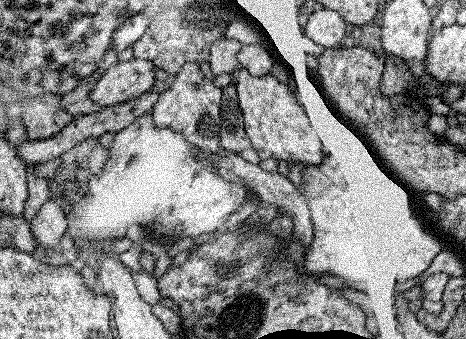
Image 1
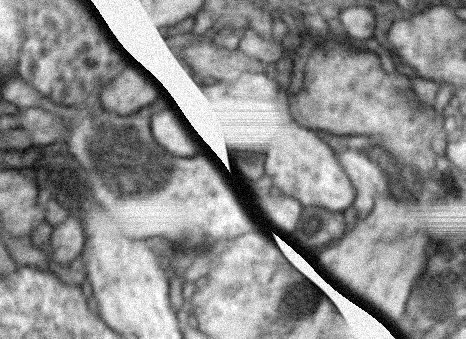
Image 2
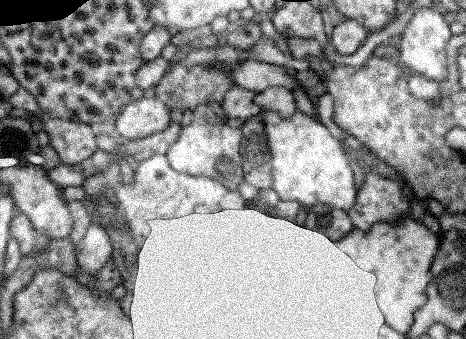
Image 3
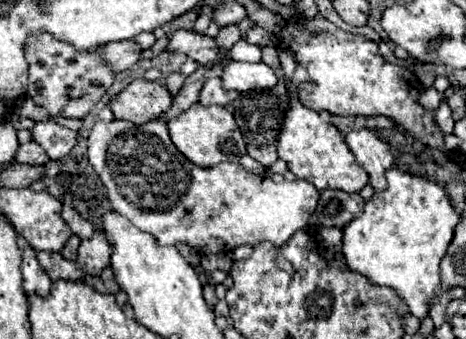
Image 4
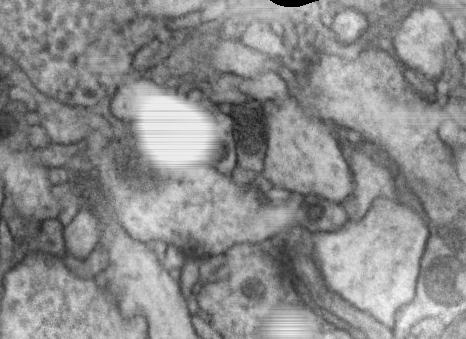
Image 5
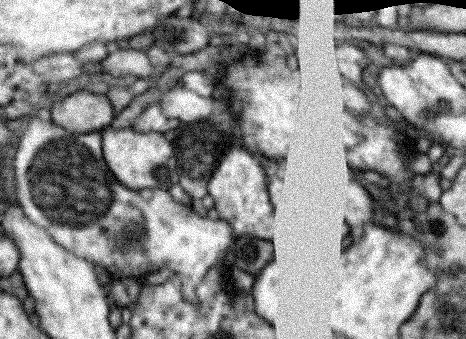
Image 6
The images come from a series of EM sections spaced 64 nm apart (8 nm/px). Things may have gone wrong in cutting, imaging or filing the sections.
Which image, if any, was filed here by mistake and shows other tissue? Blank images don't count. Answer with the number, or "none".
none

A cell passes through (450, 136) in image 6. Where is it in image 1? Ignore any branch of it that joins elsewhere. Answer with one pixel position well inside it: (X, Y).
(406, 24)

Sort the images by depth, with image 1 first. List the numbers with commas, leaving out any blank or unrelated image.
1, 3, 5, 2, 4, 6

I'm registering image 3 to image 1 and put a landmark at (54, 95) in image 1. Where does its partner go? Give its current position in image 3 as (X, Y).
(85, 124)

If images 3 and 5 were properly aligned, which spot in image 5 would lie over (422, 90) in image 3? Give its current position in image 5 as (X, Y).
(418, 83)

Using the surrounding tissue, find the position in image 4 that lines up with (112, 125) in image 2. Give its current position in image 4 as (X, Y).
(132, 134)

